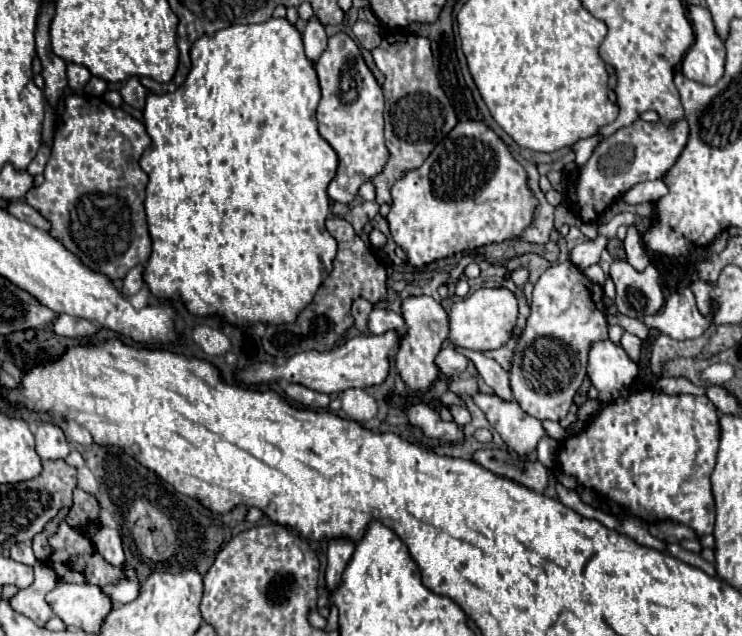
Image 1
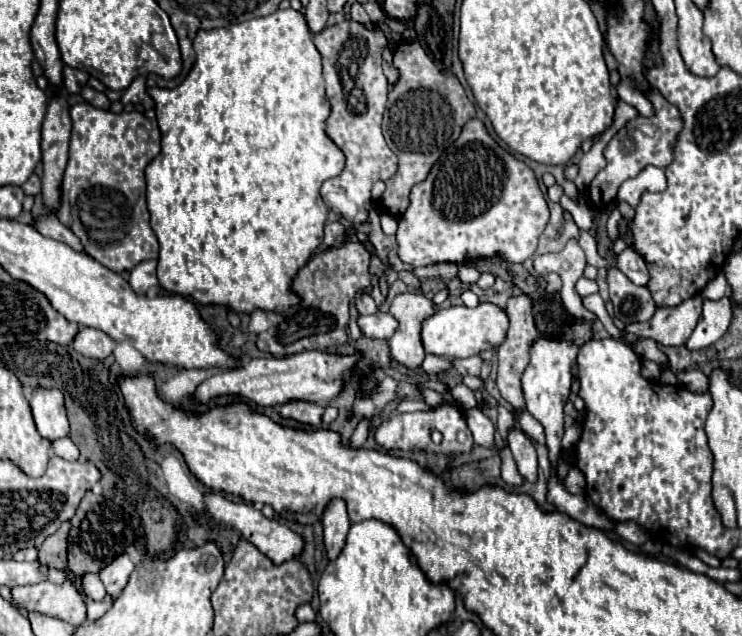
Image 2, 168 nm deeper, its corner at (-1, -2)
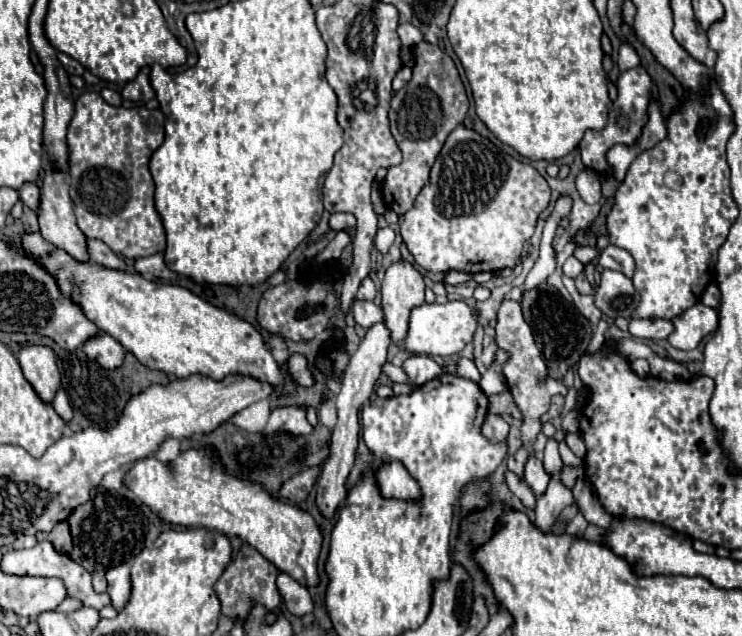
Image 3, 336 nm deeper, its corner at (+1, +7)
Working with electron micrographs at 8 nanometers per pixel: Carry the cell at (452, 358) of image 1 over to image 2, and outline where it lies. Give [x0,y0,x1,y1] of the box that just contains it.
[421,354,453,376]

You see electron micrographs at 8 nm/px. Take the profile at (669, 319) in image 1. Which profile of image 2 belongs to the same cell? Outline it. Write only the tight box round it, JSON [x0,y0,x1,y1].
[625,294,703,346]

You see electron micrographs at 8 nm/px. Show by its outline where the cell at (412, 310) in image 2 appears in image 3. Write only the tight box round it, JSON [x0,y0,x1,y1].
[381,261,425,341]

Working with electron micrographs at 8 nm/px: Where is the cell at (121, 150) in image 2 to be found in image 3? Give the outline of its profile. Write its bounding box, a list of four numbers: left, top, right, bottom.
[67,91,165,259]

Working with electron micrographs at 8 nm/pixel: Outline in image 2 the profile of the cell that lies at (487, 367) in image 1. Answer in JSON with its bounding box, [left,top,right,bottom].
[513,410,545,446]

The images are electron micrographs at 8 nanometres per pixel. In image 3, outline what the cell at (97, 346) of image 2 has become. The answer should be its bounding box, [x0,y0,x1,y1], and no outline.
[83,333,125,369]

